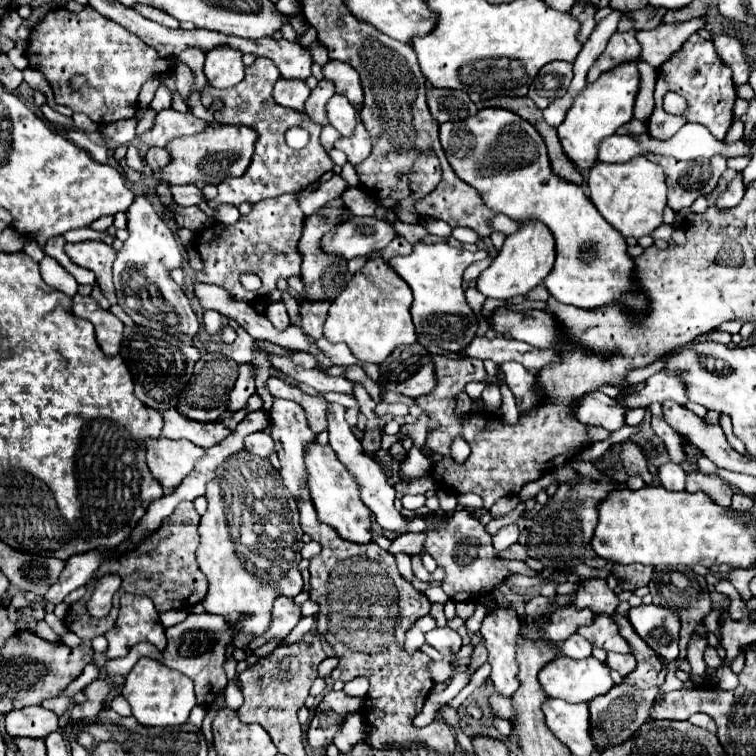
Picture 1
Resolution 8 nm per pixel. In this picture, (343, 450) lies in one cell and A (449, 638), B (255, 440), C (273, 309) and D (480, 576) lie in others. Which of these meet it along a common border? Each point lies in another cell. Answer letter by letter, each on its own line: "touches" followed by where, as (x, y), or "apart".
A: apart
B: apart
C: apart
D: touches (425, 523)

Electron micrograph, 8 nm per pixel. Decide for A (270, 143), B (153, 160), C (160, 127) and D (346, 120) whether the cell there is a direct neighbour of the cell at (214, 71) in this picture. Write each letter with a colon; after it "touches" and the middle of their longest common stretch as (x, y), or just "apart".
A: touches (230, 87)
B: apart
C: apart
D: apart

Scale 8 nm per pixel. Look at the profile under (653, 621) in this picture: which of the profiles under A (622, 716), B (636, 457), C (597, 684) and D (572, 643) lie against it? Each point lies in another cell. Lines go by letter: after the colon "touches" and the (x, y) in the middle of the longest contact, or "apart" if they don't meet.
A: touches (644, 640)
B: apart
C: apart
D: apart

